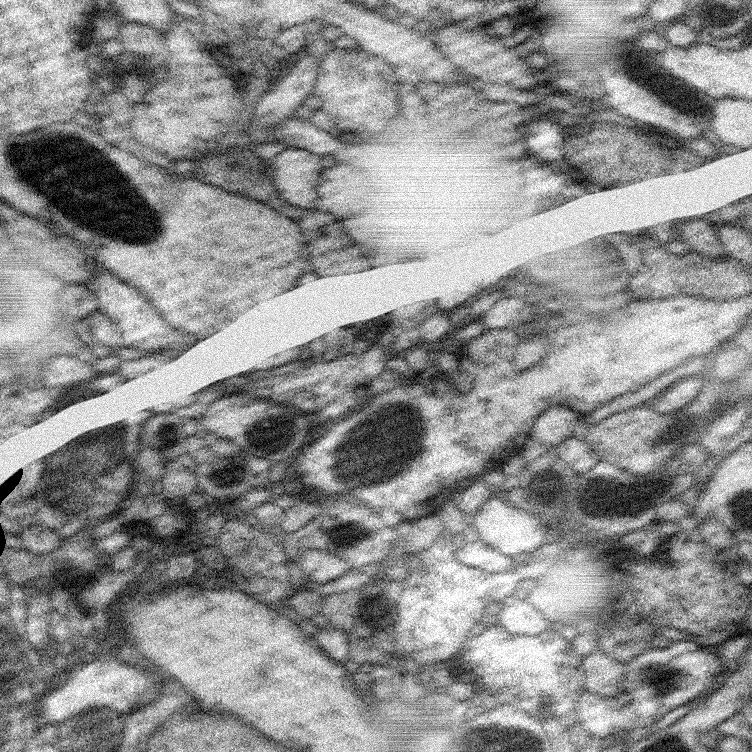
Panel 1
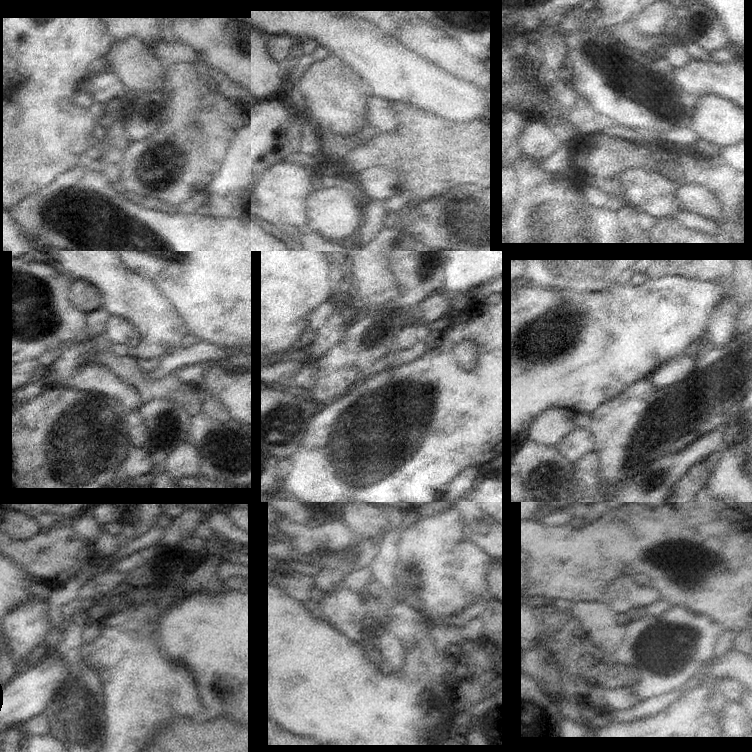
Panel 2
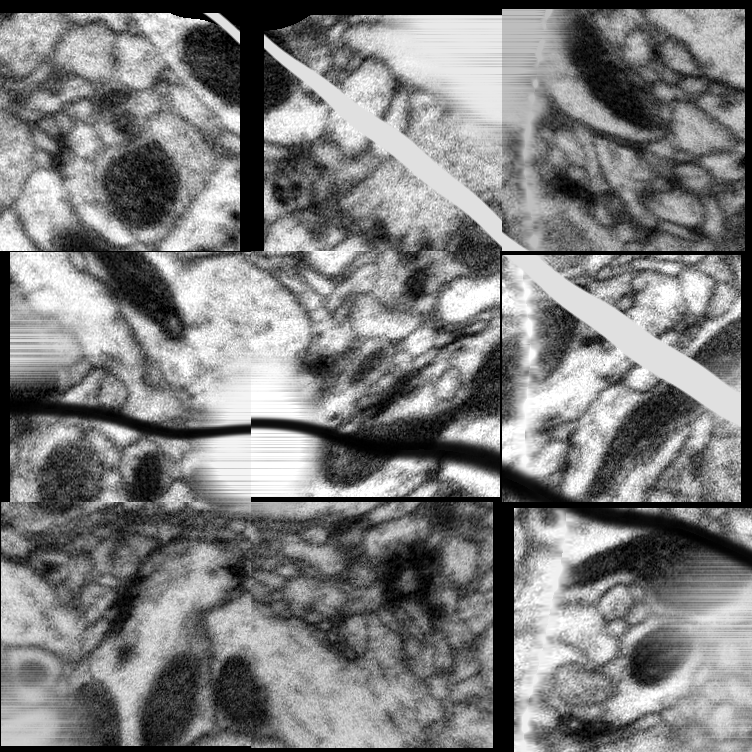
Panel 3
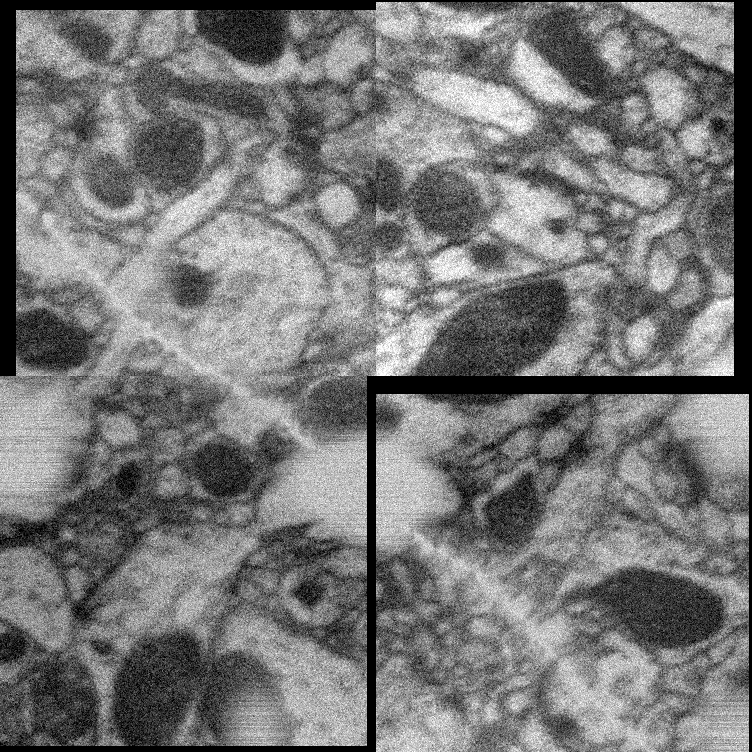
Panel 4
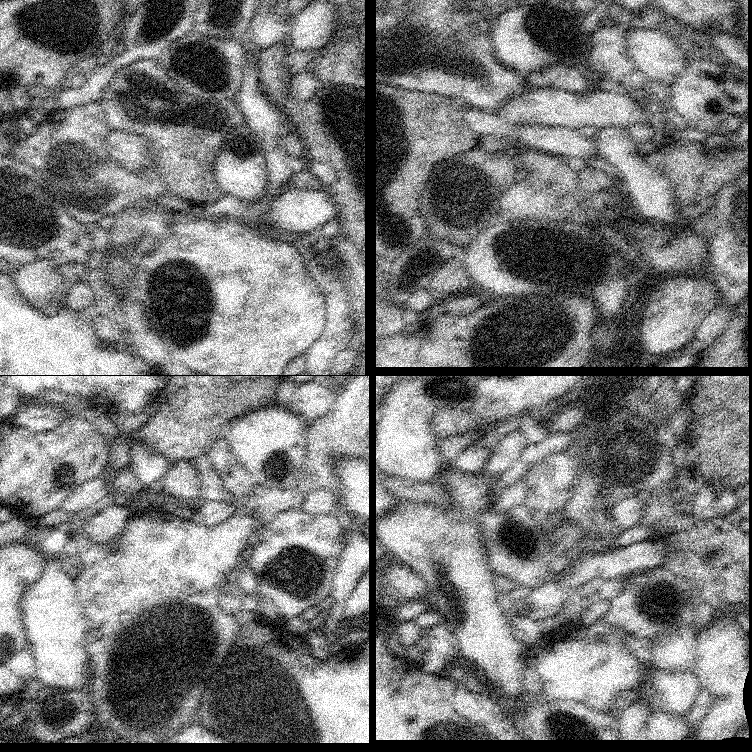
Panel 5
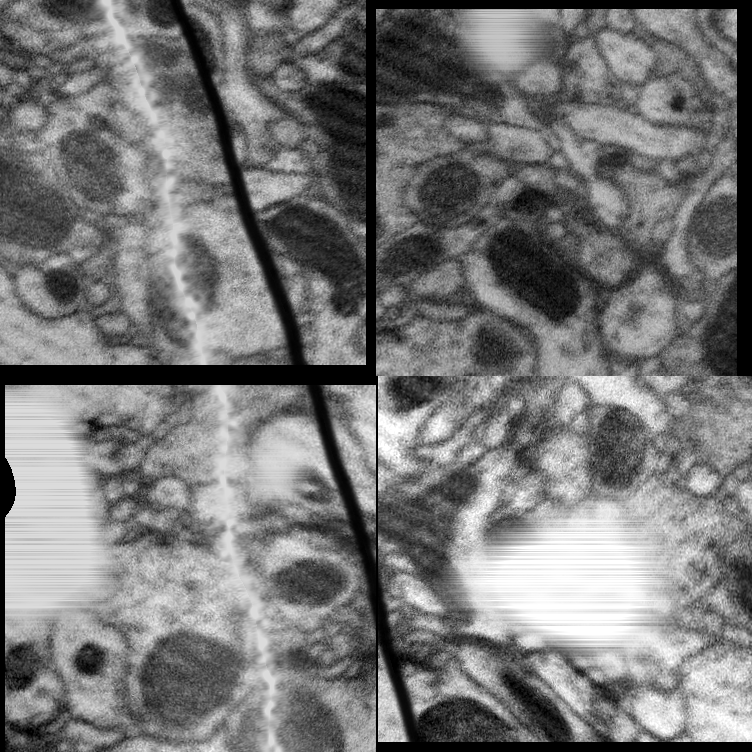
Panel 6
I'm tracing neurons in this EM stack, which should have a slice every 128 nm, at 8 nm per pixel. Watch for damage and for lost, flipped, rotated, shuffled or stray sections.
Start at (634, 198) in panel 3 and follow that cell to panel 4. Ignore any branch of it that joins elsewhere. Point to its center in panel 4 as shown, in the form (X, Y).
(593, 143)

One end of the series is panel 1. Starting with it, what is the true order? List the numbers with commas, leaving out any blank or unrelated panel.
1, 2, 3, 4, 5, 6

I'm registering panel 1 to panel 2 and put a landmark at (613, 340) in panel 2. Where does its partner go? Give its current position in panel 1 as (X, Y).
(614, 353)

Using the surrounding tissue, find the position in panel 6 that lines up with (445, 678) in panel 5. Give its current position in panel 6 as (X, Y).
(450, 663)

